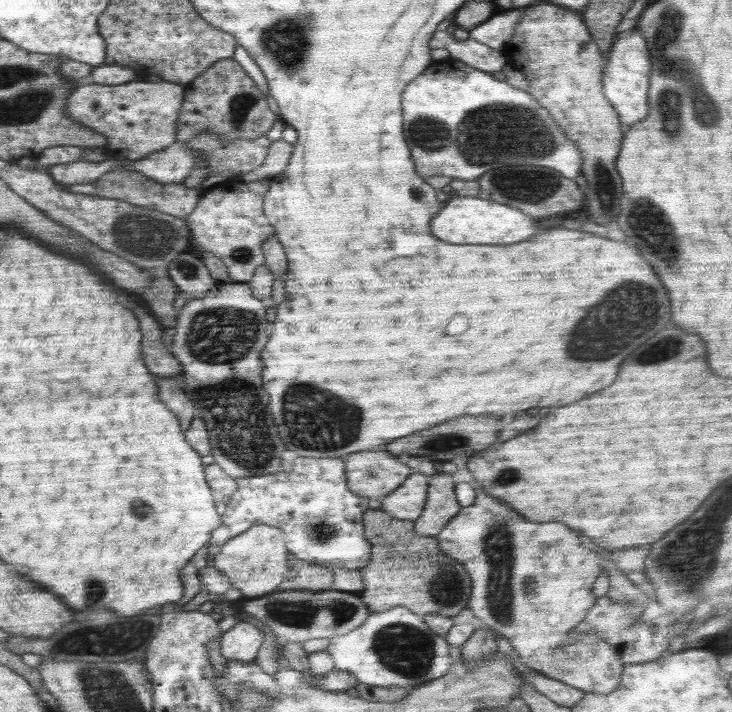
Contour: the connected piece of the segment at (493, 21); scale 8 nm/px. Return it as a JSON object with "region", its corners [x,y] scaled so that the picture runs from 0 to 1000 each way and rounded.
{"region":[[[713,13],[679,15],[667,28],[648,37],[641,52],[678,70],[686,70],[699,53],[702,35],[710,29]]]}

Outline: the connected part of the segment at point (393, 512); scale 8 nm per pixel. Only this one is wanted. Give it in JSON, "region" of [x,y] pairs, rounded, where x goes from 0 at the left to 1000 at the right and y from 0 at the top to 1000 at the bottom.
{"region":[[[561,664],[560,669],[520,702],[520,718],[544,730],[567,732],[578,718],[583,704],[587,669]]]}

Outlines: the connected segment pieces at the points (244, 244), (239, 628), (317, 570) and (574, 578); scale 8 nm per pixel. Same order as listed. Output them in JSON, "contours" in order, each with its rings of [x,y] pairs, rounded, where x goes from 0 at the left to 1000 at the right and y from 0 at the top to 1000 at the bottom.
{"contours":[[[[328,249],[313,251],[279,270],[268,292],[253,305],[264,348],[301,362],[322,397],[337,397],[350,376],[362,371],[358,340],[377,329],[359,296],[359,279],[366,264],[366,251],[347,256],[336,256]]],[[[328,872],[303,889],[301,916],[306,924],[346,928],[361,902],[361,889],[344,875]]],[[[410,789],[410,809],[391,815],[388,820],[383,820],[381,830],[399,829],[426,829],[426,831],[440,831],[440,829],[451,829],[456,816],[455,801],[429,791]]],[[[652,684],[648,708],[631,712],[620,728],[612,730],[612,737],[604,742],[596,757],[602,775],[628,789],[642,809],[645,830],[639,840],[639,857],[645,860],[646,871],[691,895],[716,933],[799,975],[831,976],[842,969],[854,937],[847,909],[825,902],[817,890],[801,890],[784,904],[773,904],[773,897],[779,897],[779,886],[792,876],[792,871],[798,871],[801,860],[814,846],[814,837],[806,831],[814,809],[820,806],[817,778],[792,767],[784,744],[765,733],[721,733],[694,708]]]]}

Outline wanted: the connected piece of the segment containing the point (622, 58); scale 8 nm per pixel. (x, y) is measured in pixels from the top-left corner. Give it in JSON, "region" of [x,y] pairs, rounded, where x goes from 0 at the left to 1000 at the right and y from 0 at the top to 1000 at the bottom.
{"region":[[[870,39],[858,46],[858,51],[843,52],[833,67],[831,81],[827,83],[824,101],[824,132],[844,159],[850,178],[861,180],[872,170],[877,170],[888,149],[885,149],[887,108],[889,104],[888,73],[884,59]]]}

